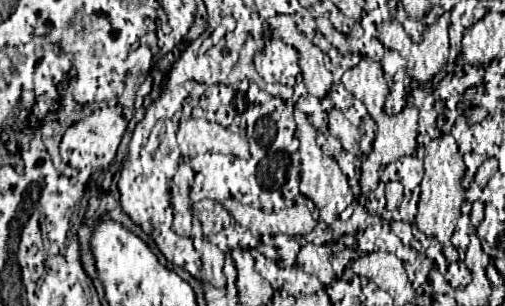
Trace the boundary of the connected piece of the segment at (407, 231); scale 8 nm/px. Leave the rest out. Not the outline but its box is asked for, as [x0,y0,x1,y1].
[391,221,425,253]

